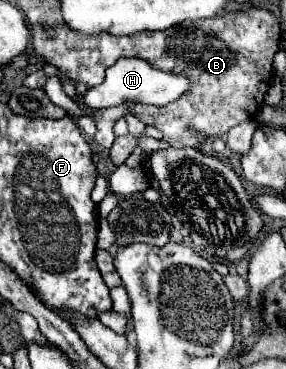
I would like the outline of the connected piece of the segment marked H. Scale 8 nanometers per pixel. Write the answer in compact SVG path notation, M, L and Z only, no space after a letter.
M120 58L116 64L112 64L106 70L104 82L100 86L90 88L84 94L84 104L90 108L110 108L110 106L120 106L120 104L130 104L130 102L164 106L180 98L188 88L190 88L190 82L184 74L168 74L168 72L156 70L140 58Z

